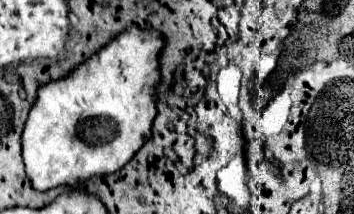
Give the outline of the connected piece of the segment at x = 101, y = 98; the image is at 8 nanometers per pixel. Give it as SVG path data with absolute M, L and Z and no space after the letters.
M130 29L110 41L96 57L90 57L64 79L50 81L38 89L38 97L30 109L22 131L22 159L26 175L36 191L48 191L58 185L74 185L90 177L106 177L120 171L136 151L148 141L150 127L156 117L154 85L160 81L158 55L162 37L154 31Z

